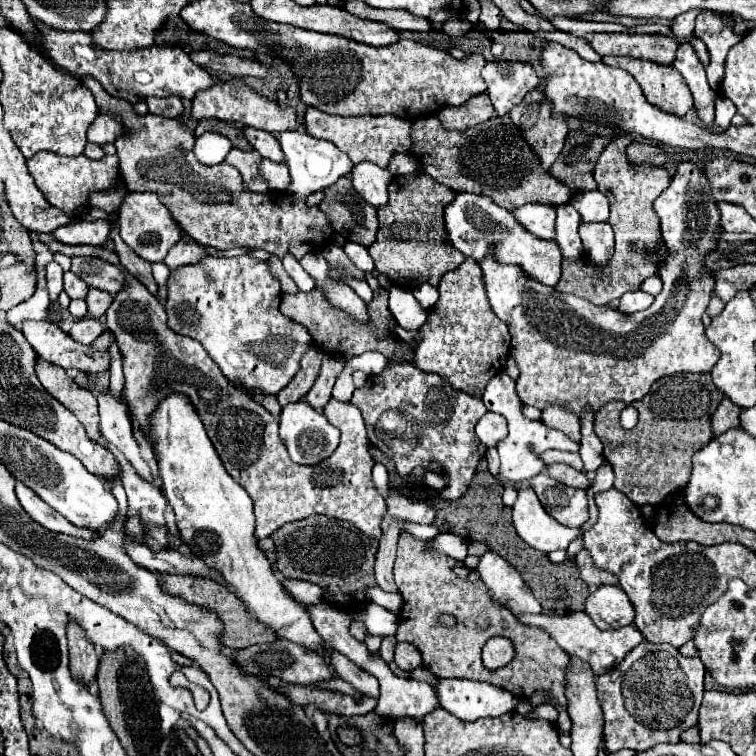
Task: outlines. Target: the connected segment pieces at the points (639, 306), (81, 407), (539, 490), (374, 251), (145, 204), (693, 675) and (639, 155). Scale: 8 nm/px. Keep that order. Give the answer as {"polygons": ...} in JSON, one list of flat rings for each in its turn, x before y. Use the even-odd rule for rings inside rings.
{"polygons":[[[638,290,638,292,628,292,626,296,620,298,620,310,624,314,634,314,634,312,640,312,644,308,648,308,652,304,654,296]],[[38,358,34,370,36,370,40,384,80,420,80,424,86,428,88,438,98,442,100,428,98,428,96,398,88,390,82,390,74,380,70,380,66,376,66,372,62,368,58,368,56,364,50,364,50,362]],[[538,474,530,480,524,480,516,484,516,488,524,488,530,484,530,488,536,490,536,496,544,510,558,520,562,526,570,528,580,528,590,516,588,516,588,500,584,490,576,490,564,484,558,484,552,476,548,474]],[[412,172,408,176,394,176,388,192,388,204,378,208,380,230,376,242,368,248,376,270,386,274,392,284,408,290,416,290,426,282,438,286,446,272,456,270,466,260,462,252,454,250,444,228,444,208,454,202,454,190,438,184,428,174]],[[130,192,120,210,118,210,118,220,120,220,120,236,122,240,144,260,148,262,162,262,168,250,180,242,182,228,170,214,170,210,158,200,156,194,152,192]],[[642,642,634,650,626,654,626,658,606,674,596,678,598,700,604,712,604,746,608,752,618,752,622,748,632,748,636,752,644,752,654,748,656,744,678,744,680,734,698,724,698,708,704,694,704,664,702,660,686,658,678,652,678,648,670,644,652,644]],[[632,142,630,148,626,148,626,156,634,164,650,164,650,166,664,166,668,160,668,154,660,144,646,144,646,142]]]}

